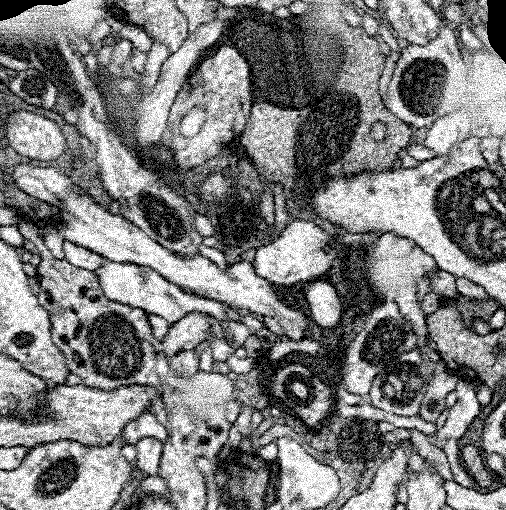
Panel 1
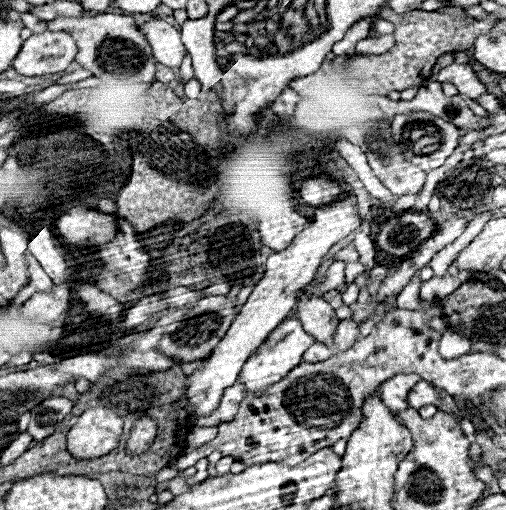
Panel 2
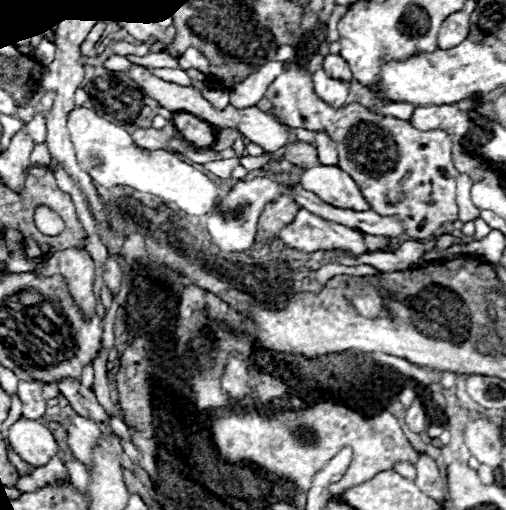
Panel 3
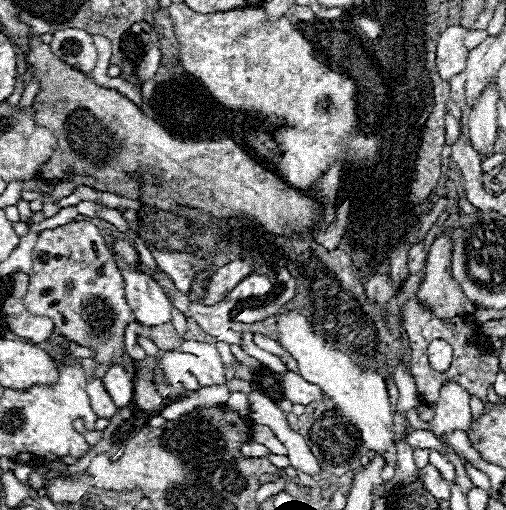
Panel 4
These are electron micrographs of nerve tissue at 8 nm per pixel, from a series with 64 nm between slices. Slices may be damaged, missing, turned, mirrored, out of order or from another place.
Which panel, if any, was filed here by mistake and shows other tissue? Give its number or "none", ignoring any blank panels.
none

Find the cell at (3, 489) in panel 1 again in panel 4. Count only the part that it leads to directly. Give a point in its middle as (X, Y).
(40, 421)

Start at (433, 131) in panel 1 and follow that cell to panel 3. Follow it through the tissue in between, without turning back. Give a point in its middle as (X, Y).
(82, 433)

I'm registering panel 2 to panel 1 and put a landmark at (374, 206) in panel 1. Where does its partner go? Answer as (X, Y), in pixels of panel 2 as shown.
(245, 117)

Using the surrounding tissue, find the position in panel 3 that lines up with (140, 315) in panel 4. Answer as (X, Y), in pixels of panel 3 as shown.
(333, 168)

